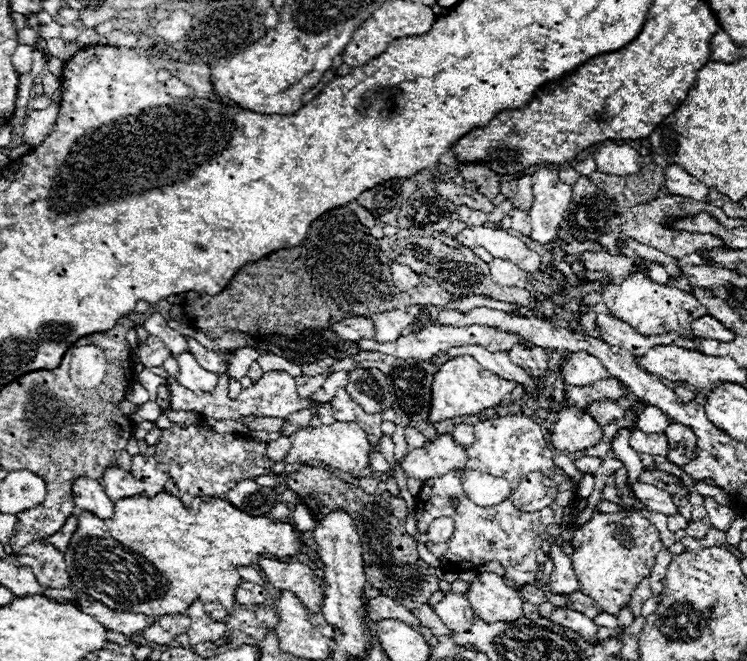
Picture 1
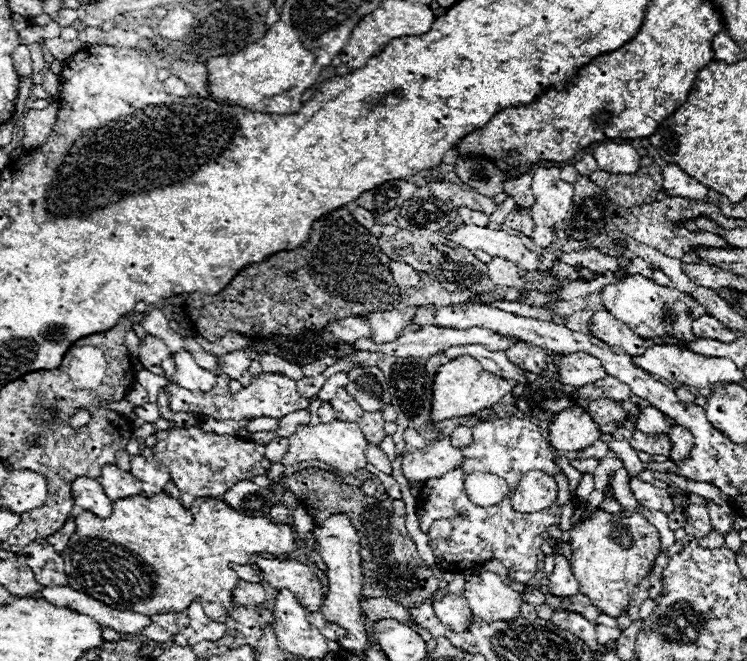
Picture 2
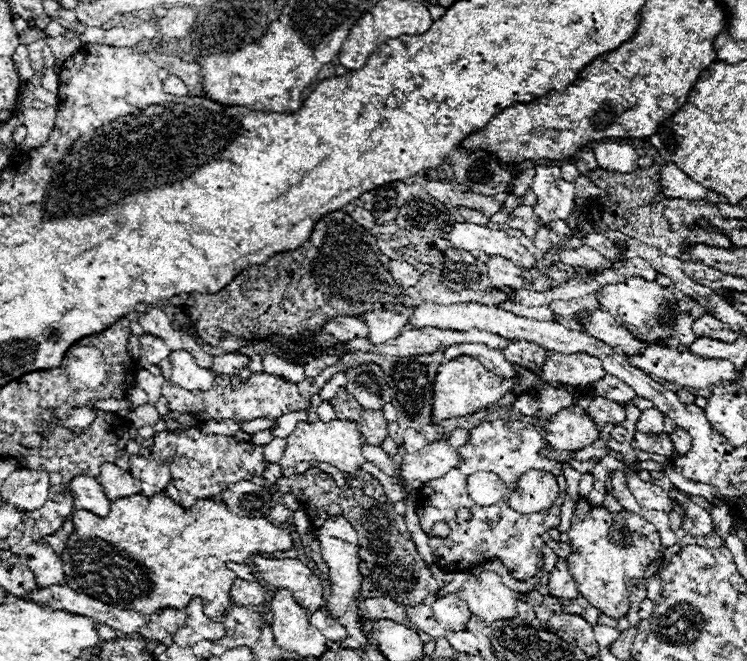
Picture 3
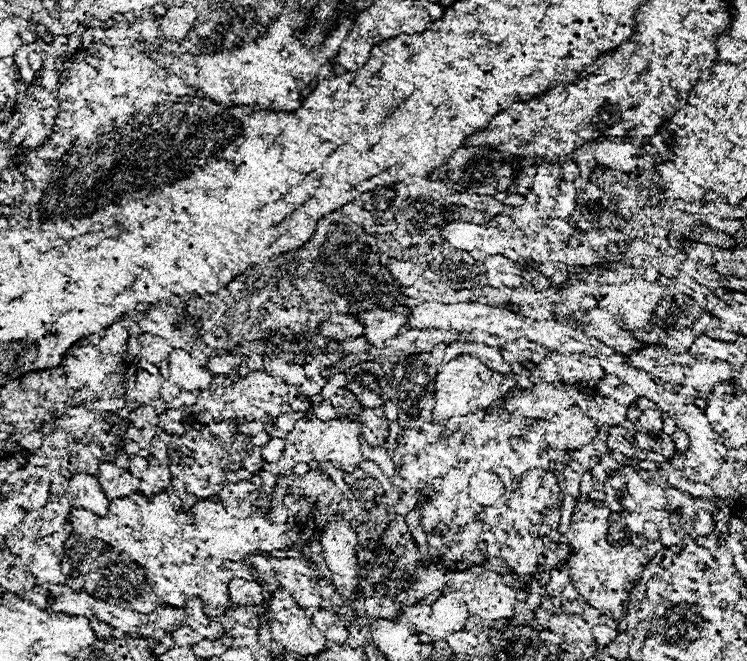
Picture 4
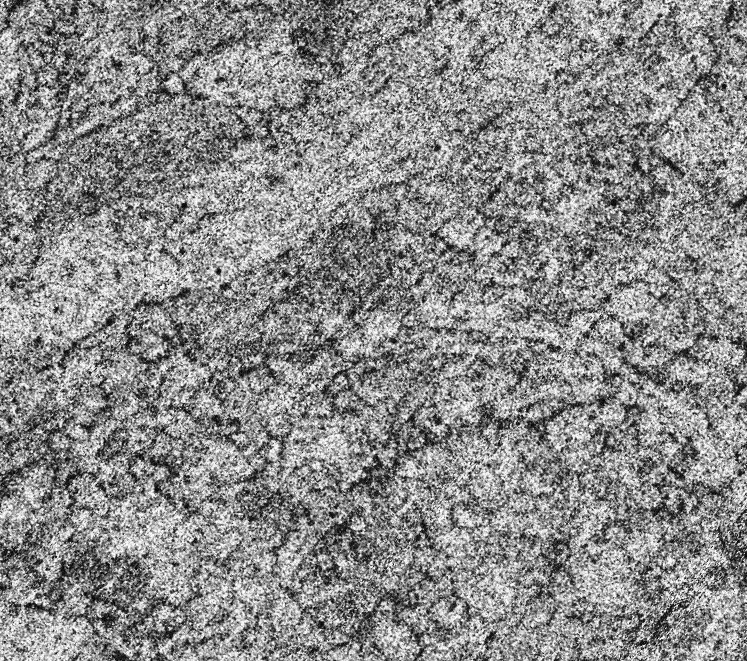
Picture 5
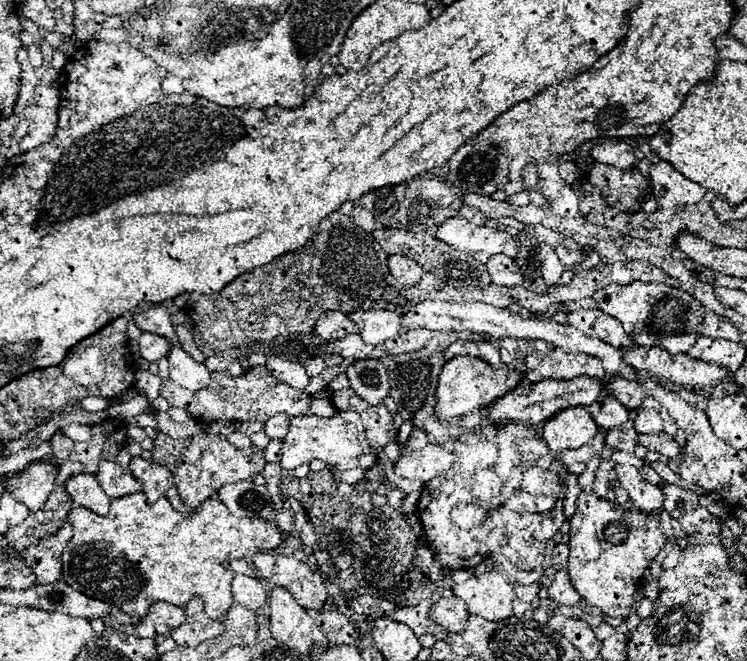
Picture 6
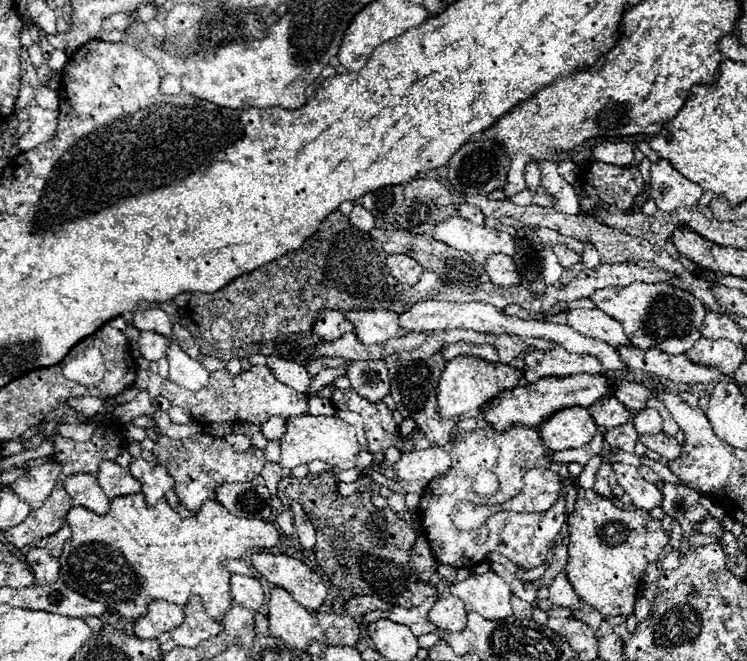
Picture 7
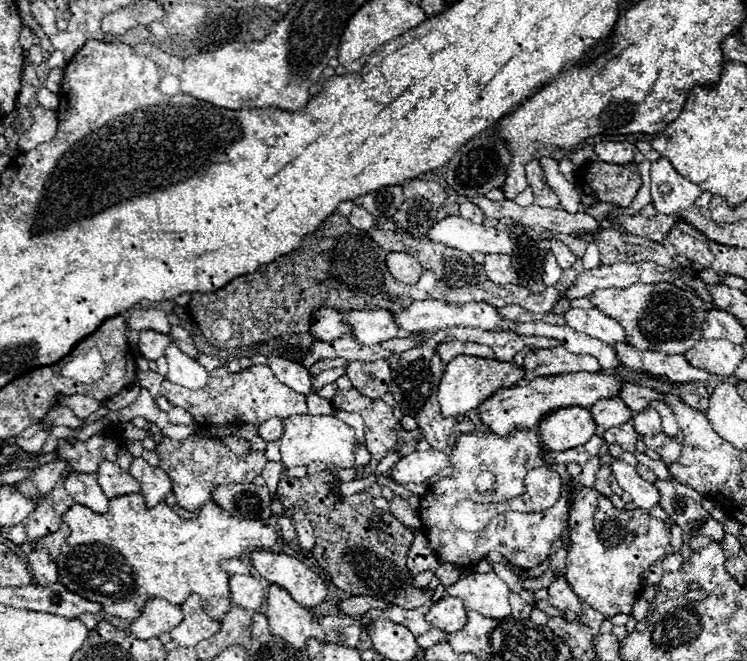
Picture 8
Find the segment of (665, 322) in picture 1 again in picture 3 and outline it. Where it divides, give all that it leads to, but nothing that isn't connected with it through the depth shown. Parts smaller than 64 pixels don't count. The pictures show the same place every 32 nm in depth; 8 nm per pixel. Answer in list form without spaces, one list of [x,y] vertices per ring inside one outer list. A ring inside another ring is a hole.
[[[640,276],[626,278],[620,284],[604,286],[598,298],[600,306],[614,314],[618,320],[622,320],[626,328],[632,330],[638,338],[646,342],[662,340],[664,344],[680,350],[688,350],[688,346],[696,340],[696,334],[692,332],[692,322],[700,318],[700,314],[704,314],[704,308],[680,290],[672,286],[660,286],[658,282],[650,282]]]

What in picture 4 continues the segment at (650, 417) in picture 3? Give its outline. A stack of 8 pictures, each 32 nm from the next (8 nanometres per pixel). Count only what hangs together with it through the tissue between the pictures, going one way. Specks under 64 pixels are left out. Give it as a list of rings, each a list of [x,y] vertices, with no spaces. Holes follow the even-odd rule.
[[[648,408],[640,414],[640,418],[636,420],[636,428],[638,432],[654,432],[660,434],[662,432],[662,412],[656,408]]]

